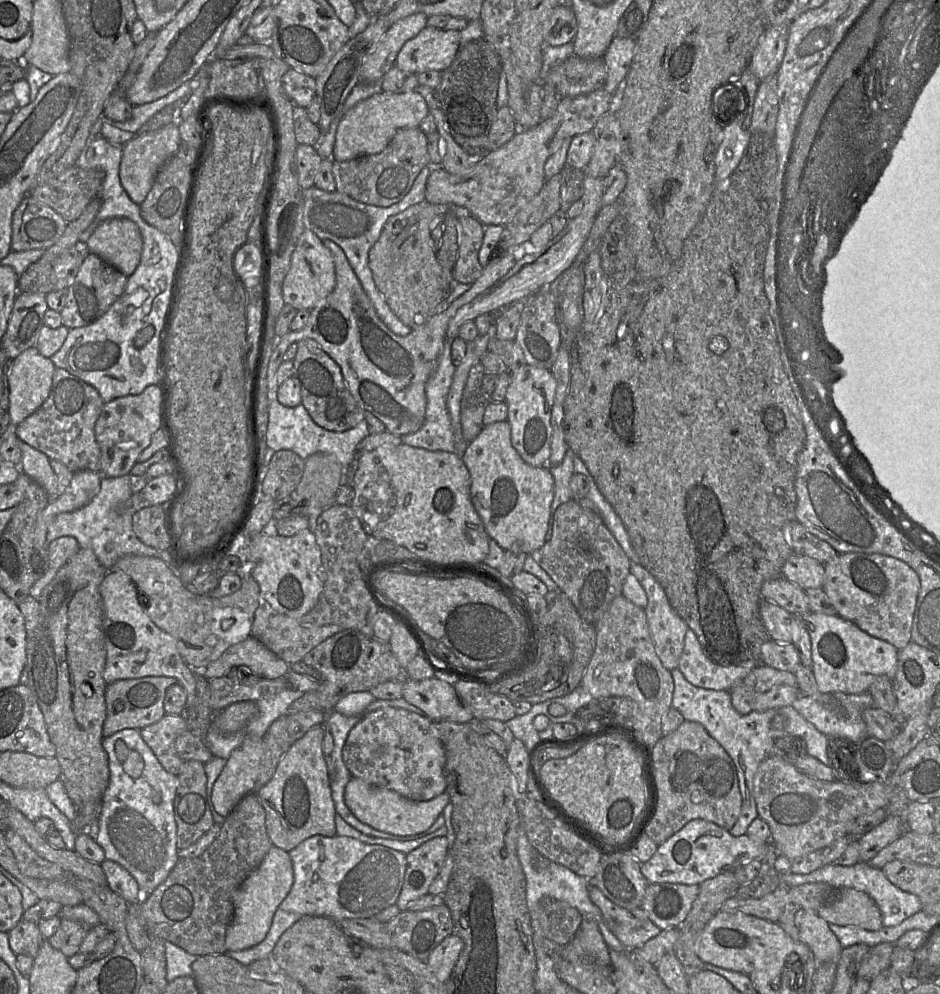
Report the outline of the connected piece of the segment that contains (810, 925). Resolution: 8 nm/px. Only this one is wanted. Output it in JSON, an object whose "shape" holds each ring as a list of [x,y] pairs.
{"shape":[[[800,909],[796,913],[800,940],[813,952],[819,964],[837,964],[843,950],[838,938],[823,918],[817,913]]]}

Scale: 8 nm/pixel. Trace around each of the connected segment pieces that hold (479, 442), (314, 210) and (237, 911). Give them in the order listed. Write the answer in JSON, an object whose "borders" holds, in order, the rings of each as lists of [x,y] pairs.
{"borders":[[[[507,420],[484,426],[469,443],[462,459],[471,477],[470,496],[486,532],[503,550],[531,554],[546,540],[550,507],[554,497],[554,478],[548,466],[535,467],[526,463],[511,443],[511,426]]],[[[428,164],[415,179],[409,193],[399,203],[388,208],[366,205],[337,191],[326,192],[315,186],[303,191],[303,225],[305,230],[313,232],[321,241],[331,241],[342,249],[379,318],[398,336],[407,336],[412,332],[412,329],[403,324],[390,310],[383,295],[377,290],[372,272],[368,266],[368,255],[370,249],[379,239],[383,227],[389,218],[425,201],[427,179],[431,171],[437,168],[441,167]]],[[[275,846],[271,847],[260,866],[244,880],[234,894],[234,915],[225,936],[227,952],[246,950],[264,940],[273,916],[289,893],[293,880],[290,854]]]]}

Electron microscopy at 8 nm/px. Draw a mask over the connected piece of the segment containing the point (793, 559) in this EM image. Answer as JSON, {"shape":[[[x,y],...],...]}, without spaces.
{"shape":[[[793,552],[784,563],[781,575],[803,590],[822,588],[825,581],[825,567],[824,563]]]}

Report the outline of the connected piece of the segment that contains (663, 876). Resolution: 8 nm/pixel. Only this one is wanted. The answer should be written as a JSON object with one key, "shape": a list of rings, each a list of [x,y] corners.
{"shape":[[[694,819],[659,845],[655,854],[641,864],[641,872],[650,884],[700,885],[724,872],[734,871],[747,861],[760,860],[766,850],[767,843],[758,843],[746,834],[736,837],[713,822]]]}

